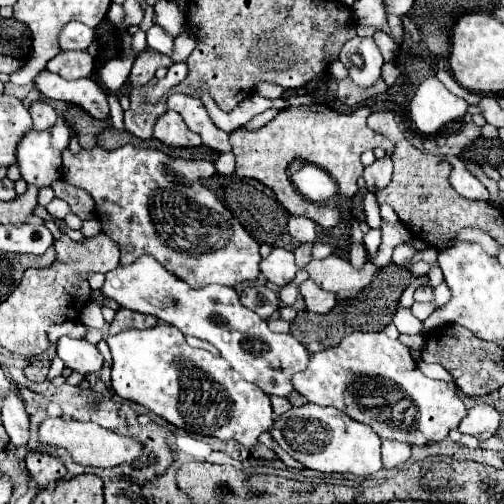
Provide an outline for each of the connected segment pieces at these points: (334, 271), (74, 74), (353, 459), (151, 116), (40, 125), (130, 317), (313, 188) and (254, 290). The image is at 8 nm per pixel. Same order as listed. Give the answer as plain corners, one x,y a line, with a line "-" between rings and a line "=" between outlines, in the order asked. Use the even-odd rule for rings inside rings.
331,254
323,260
311,260
307,264
307,270
317,286
335,292
339,298
351,298
371,282
373,274
379,268
371,262
365,262
363,268
357,270
355,266
351,266
351,262
-
357,274
359,278
355,278
=
59,52
55,58
51,58
45,66
45,70
55,72
67,80
91,76
95,70
93,58
87,56
87,52
=
305,404
299,408
287,410
283,416
277,416
271,428
273,440
305,468
319,472
339,472
355,476
371,476
383,468
381,464
381,440
365,424
359,424
339,412
337,408
325,408
315,404
=
145,86
133,88
129,98
131,98
131,108
125,112
125,130
135,134
137,138
147,140
153,136
155,120
167,110
165,98
155,106
145,104
=
43,100
31,102
29,112
33,116
33,128
37,128
37,130
49,130
57,122
57,118
59,118
57,110
51,104
43,102
=
121,307
116,312
113,322
111,322
109,334
117,334
125,328
151,328
155,324
157,324
157,318
147,316
147,314
137,314
133,310
125,310
=
295,160
289,166
289,176
293,186
307,196
311,202
327,202
333,196
337,196
337,188
333,178
329,178
329,174
325,170
321,170
315,164
303,162
303,160
=
249,286
241,294
241,304
253,310
259,318
269,320
269,316
279,308
279,296
267,286

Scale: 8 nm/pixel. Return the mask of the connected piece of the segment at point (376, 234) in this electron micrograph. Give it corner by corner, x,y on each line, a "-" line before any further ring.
377,228
377,230
369,230
369,232
365,234
365,238
363,238
363,244
365,244
365,248
367,248
367,256
373,258
377,253
377,248
379,248
381,244
381,230
379,230
379,228

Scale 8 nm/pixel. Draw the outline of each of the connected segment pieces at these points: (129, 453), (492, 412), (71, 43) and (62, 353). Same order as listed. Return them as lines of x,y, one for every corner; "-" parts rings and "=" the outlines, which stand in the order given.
49,418
41,424
39,436
45,444
53,446
63,446
67,452
73,456
75,462
83,466
99,466
99,468
109,468
109,466
119,466
123,462
133,462
143,454
143,444
135,440
133,436
123,436
113,430
107,430
99,424
93,422
77,422
77,420
65,420
65,418
=
477,404
469,410
469,414
461,420
459,430
463,434
473,434
481,440
487,440
497,432
501,424
501,414
493,404
=
81,22
67,24
59,34
61,50
87,50
93,42
95,42
95,32
=
69,336
59,338
57,356
65,362
67,368
79,374
95,374
103,366
101,352
85,338
69,338

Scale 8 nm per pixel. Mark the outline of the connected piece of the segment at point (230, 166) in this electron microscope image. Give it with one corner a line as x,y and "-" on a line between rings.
225,152
225,154
221,154
219,160
215,162
215,168
217,168
217,172
223,174
223,176
233,174
233,172
235,172
235,156
233,156
233,152

